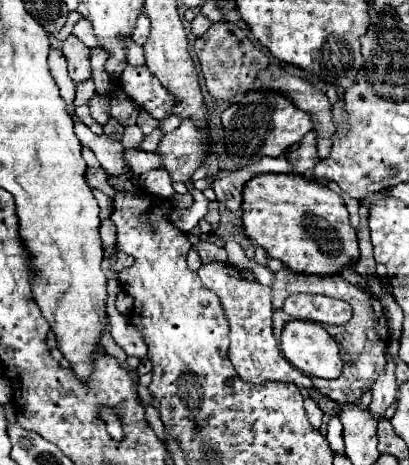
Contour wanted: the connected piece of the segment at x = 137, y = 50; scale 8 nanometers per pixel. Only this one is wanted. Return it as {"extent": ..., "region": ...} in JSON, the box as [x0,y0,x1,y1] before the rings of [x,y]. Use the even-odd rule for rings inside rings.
{"extent":[125,38,145,66],"region":[[[129,38],[129,40],[127,40],[127,44],[125,44],[125,48],[127,48],[127,62],[129,62],[131,66],[137,66],[137,64],[145,64],[143,48],[141,48],[139,44],[135,44],[135,42]]]}

